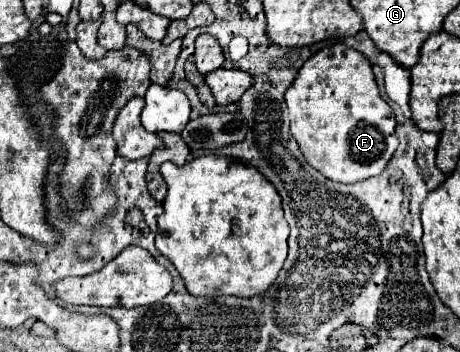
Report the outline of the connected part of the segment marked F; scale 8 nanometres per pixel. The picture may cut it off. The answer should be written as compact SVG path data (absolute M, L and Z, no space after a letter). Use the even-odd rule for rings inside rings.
M343 43L329 45L317 51L307 63L303 63L299 75L295 77L295 83L285 91L285 101L289 107L291 133L297 139L303 157L311 167L315 167L331 181L359 183L375 177L385 169L397 149L395 113L379 95L369 59L359 51L345 47Z

